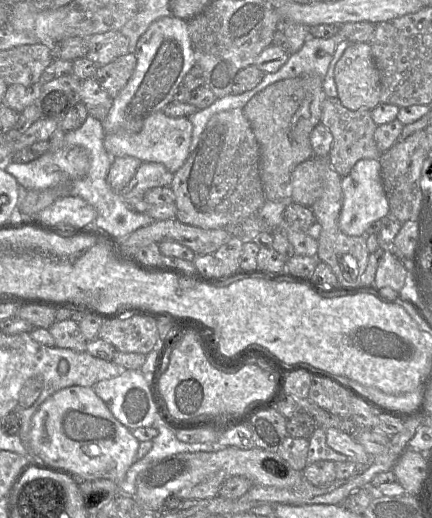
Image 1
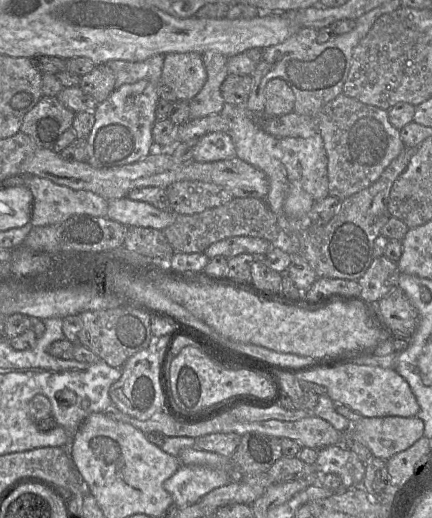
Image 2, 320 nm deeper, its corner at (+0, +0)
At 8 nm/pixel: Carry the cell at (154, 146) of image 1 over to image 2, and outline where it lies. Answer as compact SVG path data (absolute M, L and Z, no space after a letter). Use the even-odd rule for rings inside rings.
M212 132L200 137L193 149L193 161L215 162L236 157L236 148L228 133Z

